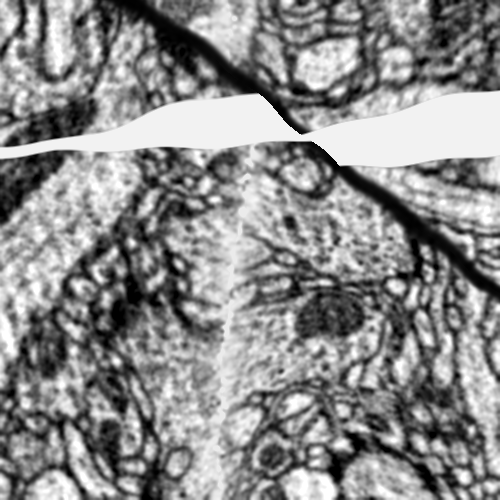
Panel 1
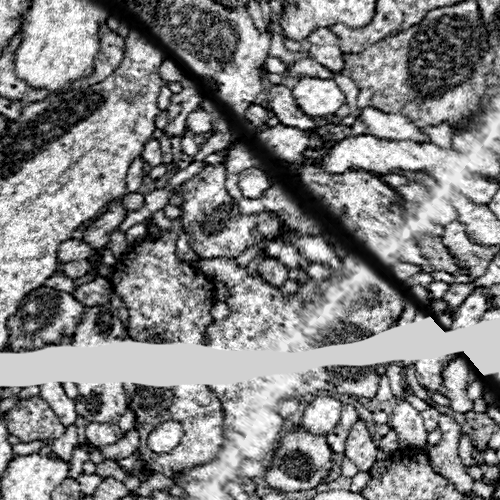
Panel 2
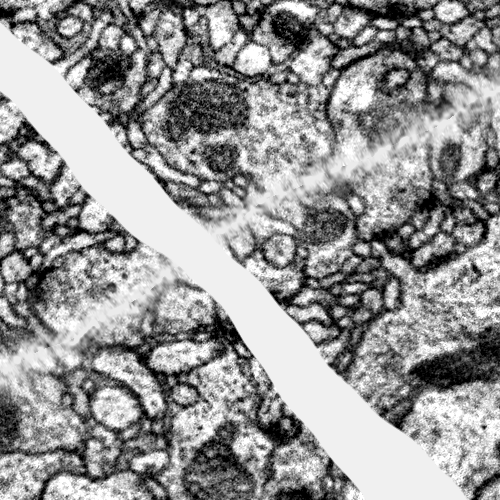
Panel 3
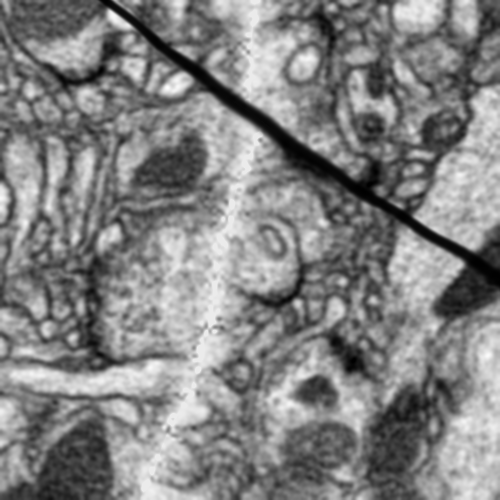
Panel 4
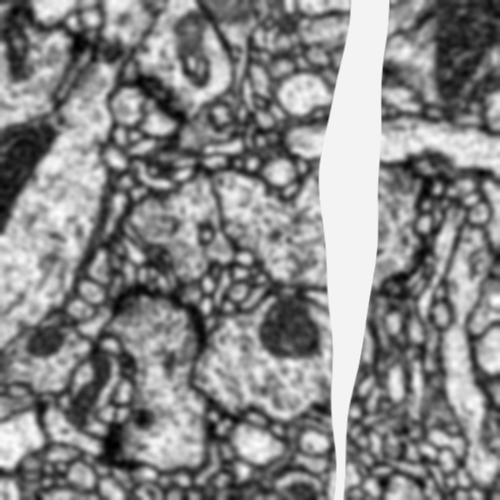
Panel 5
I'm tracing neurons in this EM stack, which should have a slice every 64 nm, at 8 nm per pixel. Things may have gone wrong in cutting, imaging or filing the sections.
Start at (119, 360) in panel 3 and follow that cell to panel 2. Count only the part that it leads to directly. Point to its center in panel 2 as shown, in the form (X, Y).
(281, 101)

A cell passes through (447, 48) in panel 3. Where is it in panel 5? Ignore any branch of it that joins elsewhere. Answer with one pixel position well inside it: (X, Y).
(55, 455)

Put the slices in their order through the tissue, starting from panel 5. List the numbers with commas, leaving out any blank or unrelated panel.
5, 1, 4, 2, 3

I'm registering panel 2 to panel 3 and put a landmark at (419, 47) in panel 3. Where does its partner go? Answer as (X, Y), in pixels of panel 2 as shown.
(147, 472)

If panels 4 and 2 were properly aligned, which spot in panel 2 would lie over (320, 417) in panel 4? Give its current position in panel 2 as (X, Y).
(198, 58)

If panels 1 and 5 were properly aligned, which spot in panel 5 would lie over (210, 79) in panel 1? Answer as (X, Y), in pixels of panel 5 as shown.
(191, 123)

